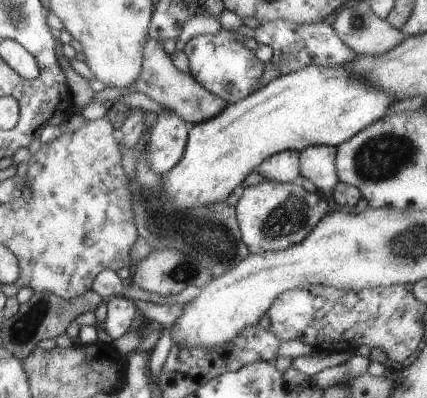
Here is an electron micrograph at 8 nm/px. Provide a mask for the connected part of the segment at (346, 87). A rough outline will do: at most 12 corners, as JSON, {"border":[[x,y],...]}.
{"border":[[344,65],[279,75],[192,126],[160,176],[223,202],[269,156],[337,147],[397,101]]}

